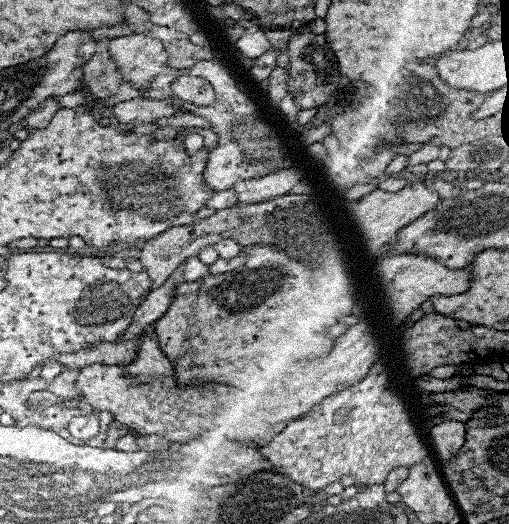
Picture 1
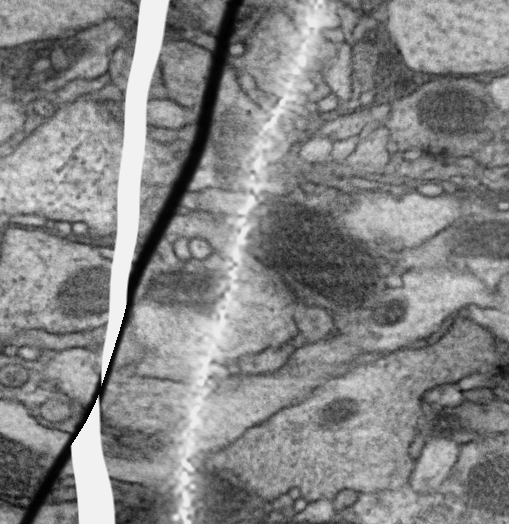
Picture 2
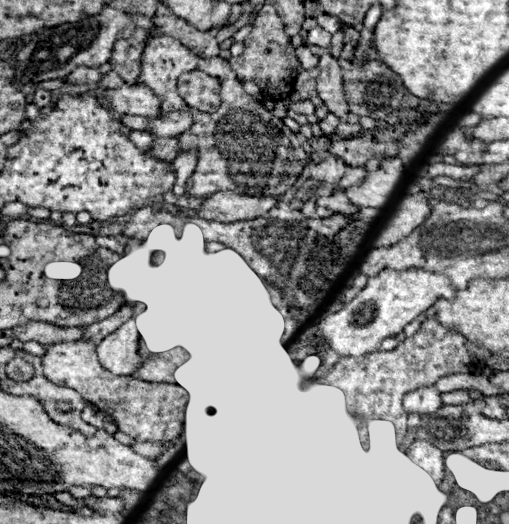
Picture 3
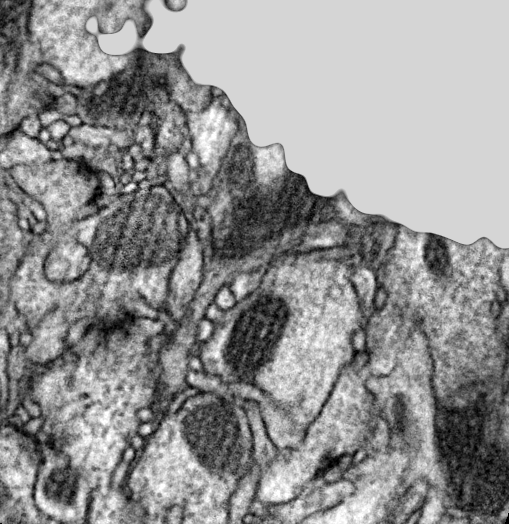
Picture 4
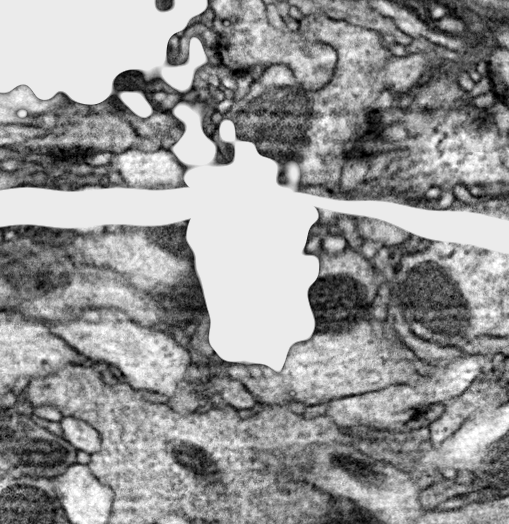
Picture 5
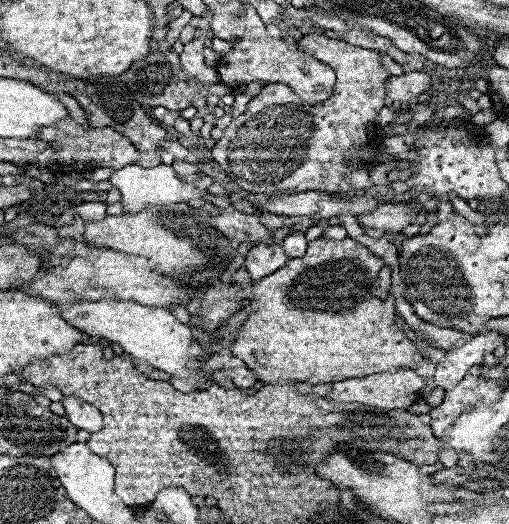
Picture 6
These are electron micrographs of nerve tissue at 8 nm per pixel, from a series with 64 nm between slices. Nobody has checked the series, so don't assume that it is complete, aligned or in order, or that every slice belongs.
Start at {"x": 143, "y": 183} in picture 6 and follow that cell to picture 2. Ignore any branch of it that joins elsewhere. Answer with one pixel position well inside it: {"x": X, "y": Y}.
{"x": 371, "y": 153}

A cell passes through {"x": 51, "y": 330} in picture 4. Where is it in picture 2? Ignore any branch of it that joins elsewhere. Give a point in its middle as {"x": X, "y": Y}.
{"x": 162, "y": 113}

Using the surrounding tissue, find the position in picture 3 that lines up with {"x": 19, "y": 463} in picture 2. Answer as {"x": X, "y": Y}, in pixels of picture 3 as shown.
{"x": 32, "y": 460}

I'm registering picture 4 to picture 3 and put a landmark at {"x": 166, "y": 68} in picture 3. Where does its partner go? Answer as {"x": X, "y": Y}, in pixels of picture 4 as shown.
{"x": 34, "y": 288}

